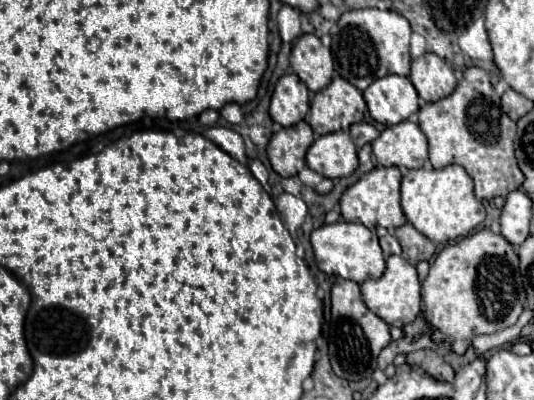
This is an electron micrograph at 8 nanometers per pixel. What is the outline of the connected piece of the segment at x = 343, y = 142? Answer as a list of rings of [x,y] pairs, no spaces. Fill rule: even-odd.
[[[347,131],[317,137],[307,151],[307,167],[327,179],[349,177],[357,167],[357,149]]]

